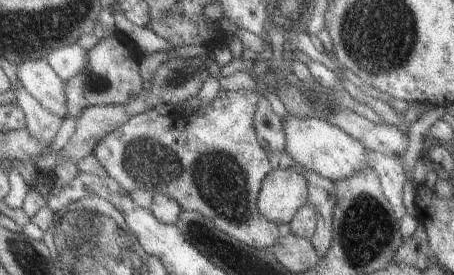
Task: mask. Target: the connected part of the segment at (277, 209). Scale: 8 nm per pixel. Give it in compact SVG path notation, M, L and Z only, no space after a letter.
M300 166L270 170L256 199L260 215L277 225L290 223L296 210L307 202L308 186Z

